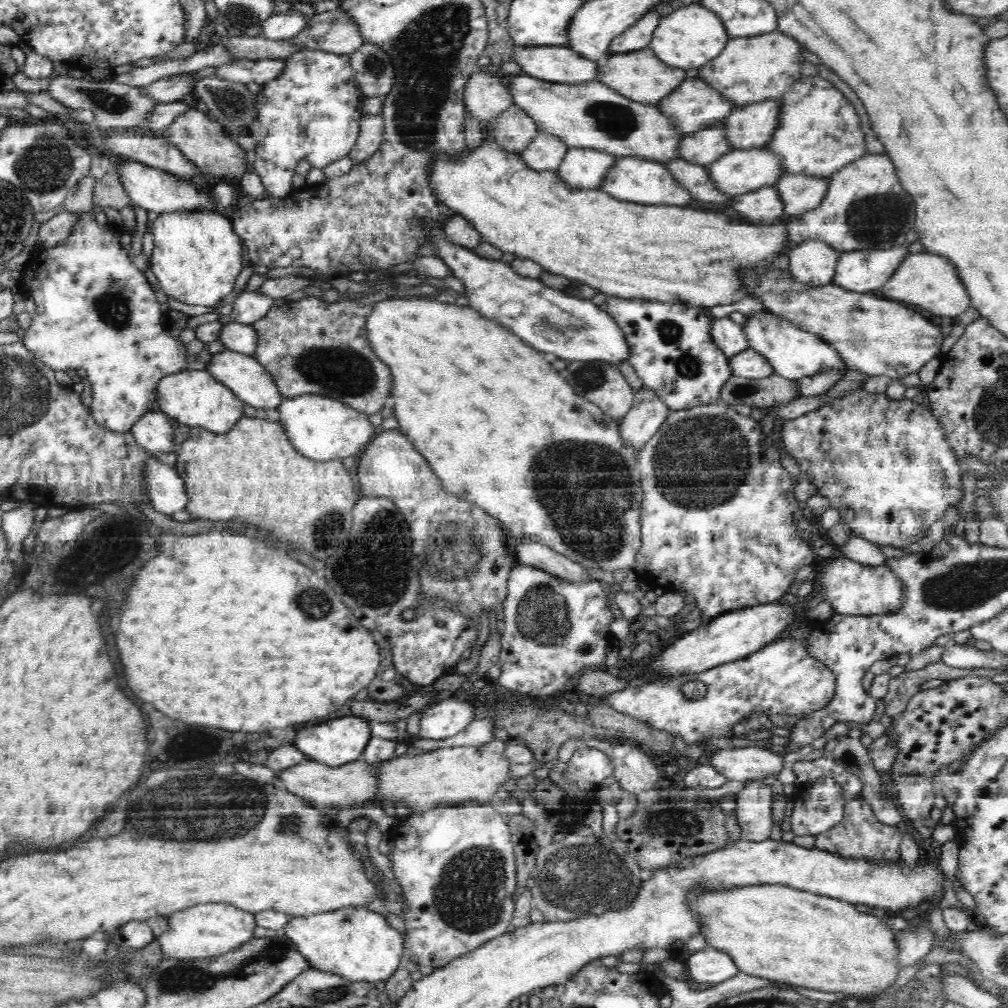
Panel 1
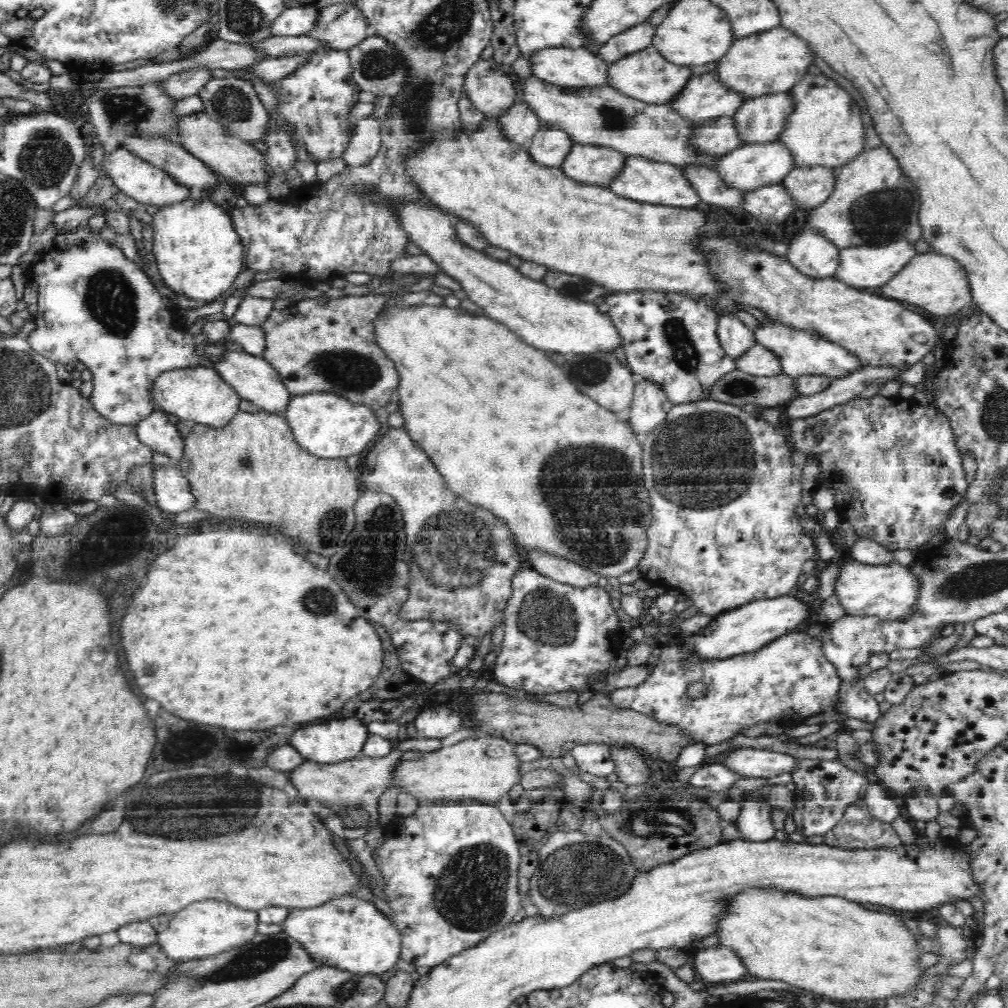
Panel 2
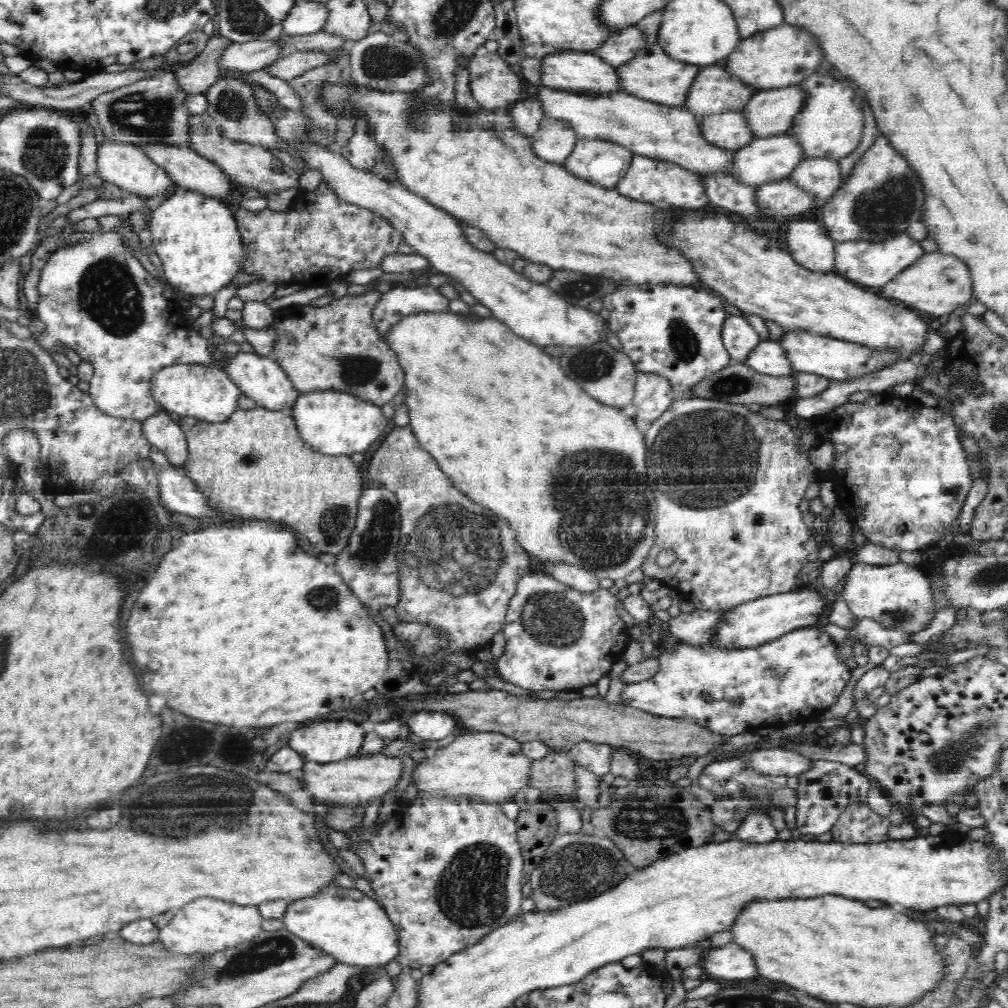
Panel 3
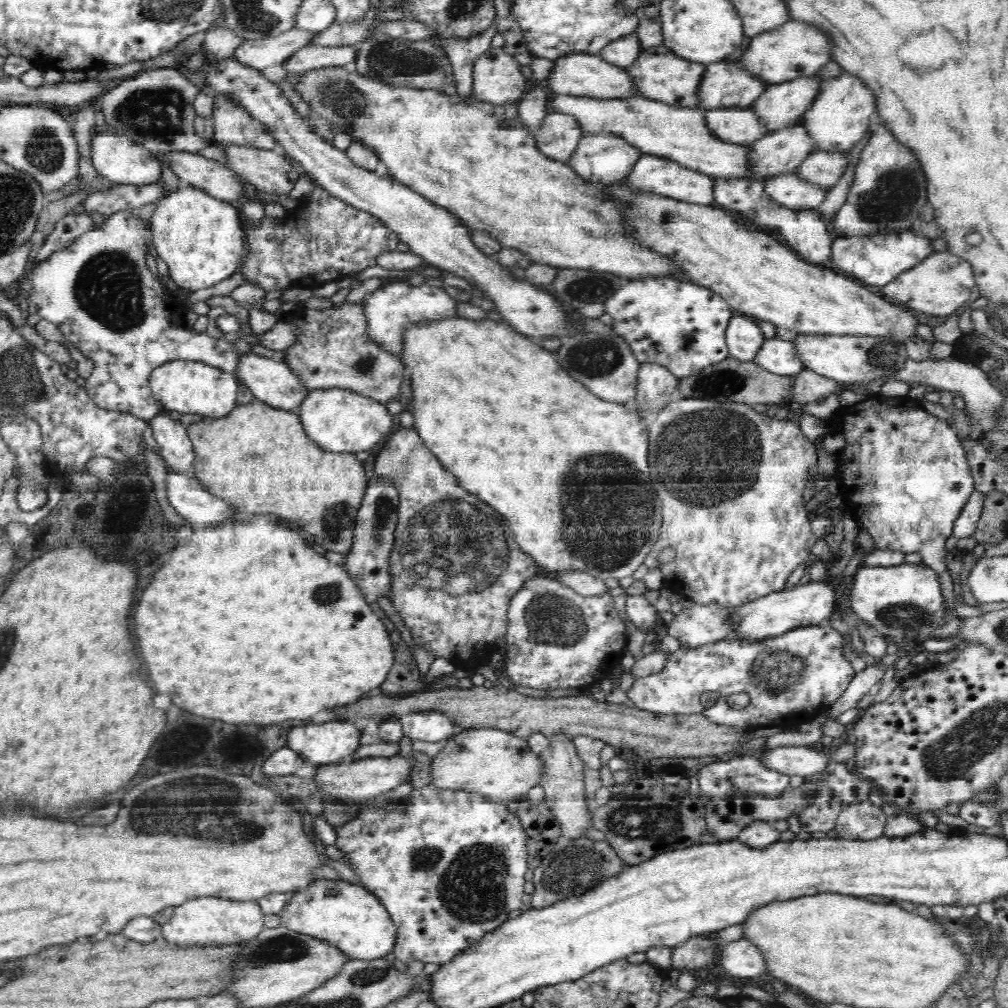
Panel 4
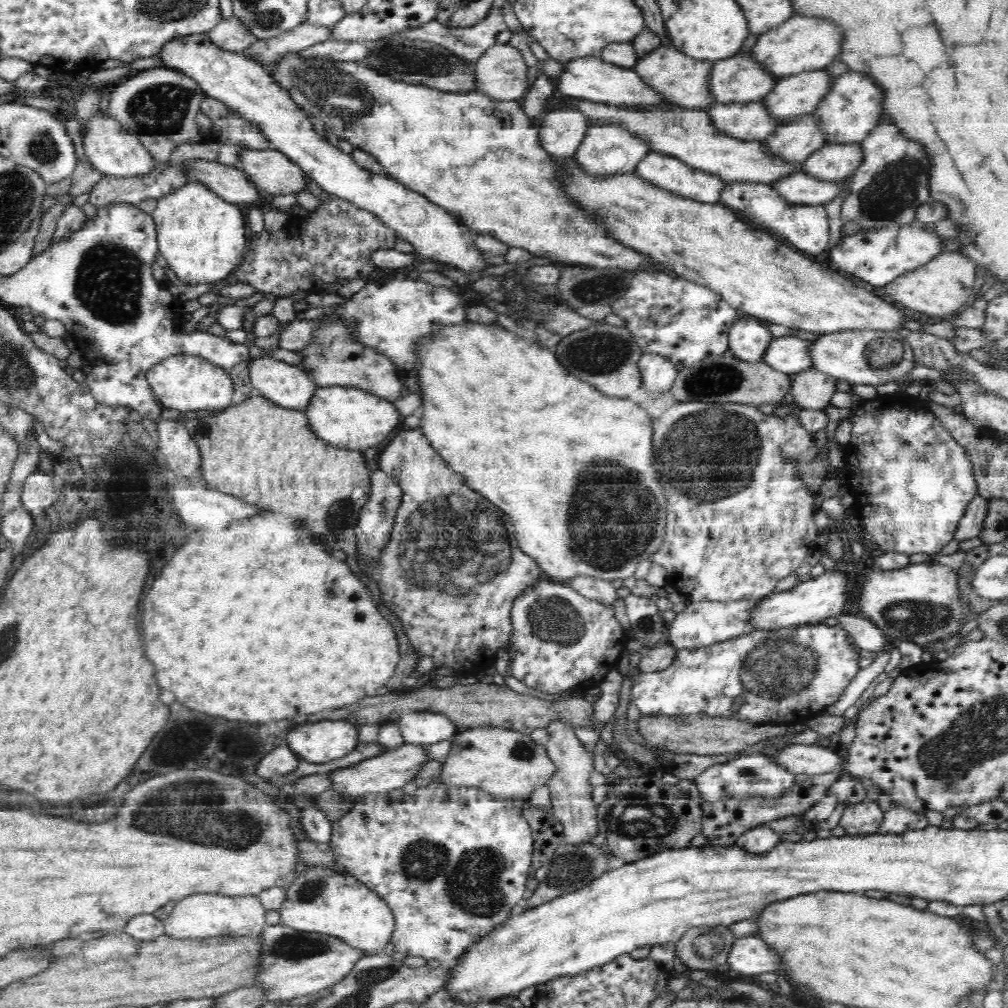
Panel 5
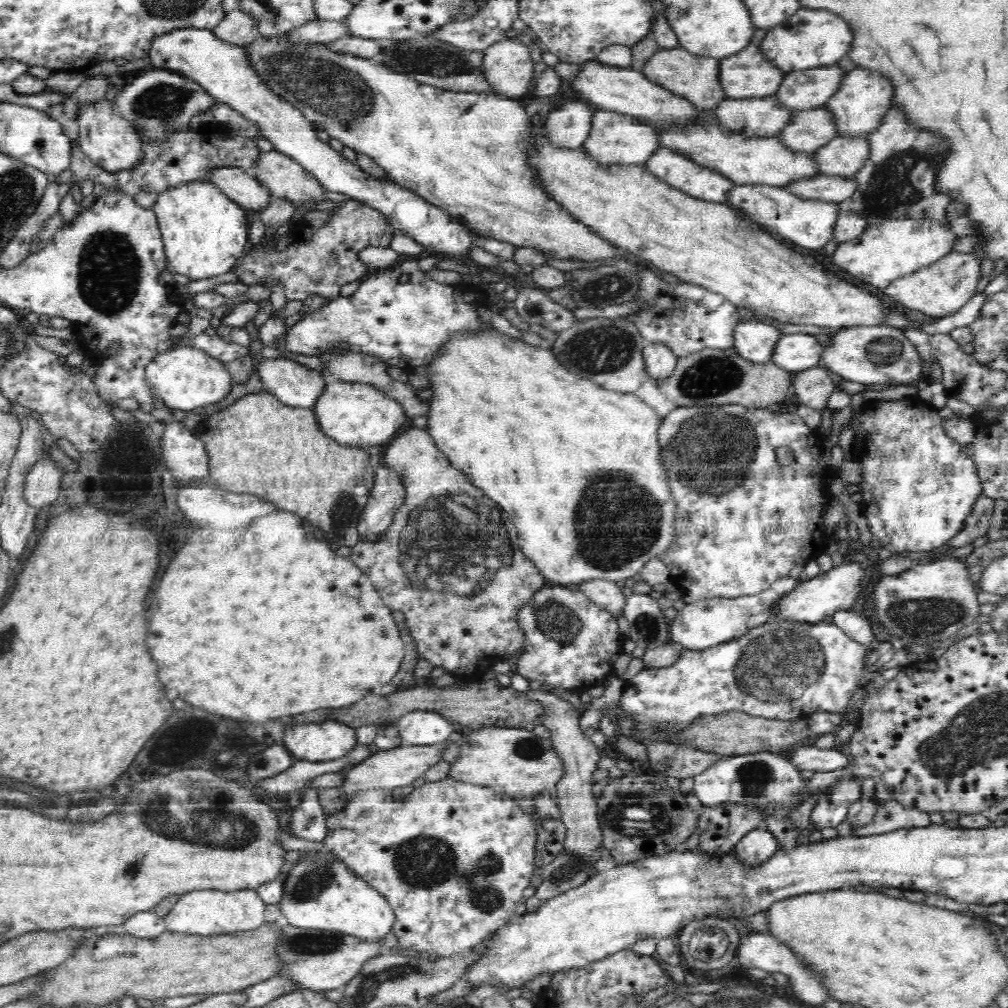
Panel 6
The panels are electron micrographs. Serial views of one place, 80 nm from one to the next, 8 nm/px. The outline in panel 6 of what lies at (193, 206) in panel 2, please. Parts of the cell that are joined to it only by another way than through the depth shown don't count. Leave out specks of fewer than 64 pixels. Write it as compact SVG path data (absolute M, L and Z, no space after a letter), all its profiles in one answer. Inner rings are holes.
M191 179L166 186L166 190L158 192L153 209L158 216L166 256L178 274L185 274L191 280L218 276L234 270L235 266L247 255L250 220L248 220L246 209L224 194L217 183Z

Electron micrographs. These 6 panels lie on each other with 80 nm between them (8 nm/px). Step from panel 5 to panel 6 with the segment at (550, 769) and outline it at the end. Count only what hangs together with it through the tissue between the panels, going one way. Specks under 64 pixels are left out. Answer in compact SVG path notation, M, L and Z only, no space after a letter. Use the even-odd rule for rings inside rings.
M521 726L494 727L483 728L476 732L467 731L465 735L458 737L460 745L459 758L455 763L451 764L449 772L450 777L456 778L462 782L472 782L489 786L495 789L498 795L506 795L509 797L534 797L544 790L551 791L558 786L561 778L565 776L566 762L564 754L553 746L553 739L540 738L534 731L526 730Z

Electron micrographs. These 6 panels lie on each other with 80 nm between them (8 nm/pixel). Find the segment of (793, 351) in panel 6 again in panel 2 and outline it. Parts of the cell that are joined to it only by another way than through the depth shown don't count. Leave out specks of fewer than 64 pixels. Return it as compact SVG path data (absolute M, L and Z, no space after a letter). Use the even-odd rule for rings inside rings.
M757 342L745 355L736 359L736 366L758 376L776 376L784 373L780 354L770 346Z

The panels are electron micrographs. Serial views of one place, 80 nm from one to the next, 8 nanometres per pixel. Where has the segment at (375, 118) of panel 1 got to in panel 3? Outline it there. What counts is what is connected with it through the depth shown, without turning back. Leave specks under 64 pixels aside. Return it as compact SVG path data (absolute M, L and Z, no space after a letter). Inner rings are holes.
M362 123L357 124L357 128L349 139L348 144L340 148L340 151L354 166L366 171L372 171L377 162L382 160L382 154L381 158L380 154L378 154L381 150L378 149L378 145L374 143L374 139L364 131L364 125L362 125Z

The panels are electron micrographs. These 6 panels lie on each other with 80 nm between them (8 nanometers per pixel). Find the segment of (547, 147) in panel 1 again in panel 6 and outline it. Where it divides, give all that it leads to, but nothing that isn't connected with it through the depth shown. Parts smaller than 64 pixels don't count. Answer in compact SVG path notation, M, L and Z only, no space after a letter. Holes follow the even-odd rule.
M573 100L549 112L545 134L562 148L576 148L584 144L590 134L596 108L588 101Z

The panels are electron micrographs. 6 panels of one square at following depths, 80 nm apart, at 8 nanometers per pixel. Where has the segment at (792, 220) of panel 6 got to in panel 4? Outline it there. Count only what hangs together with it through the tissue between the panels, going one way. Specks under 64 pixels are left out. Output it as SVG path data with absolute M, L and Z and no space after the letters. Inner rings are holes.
M716 179L715 205L726 208L728 211L740 212L742 216L748 216L750 220L756 218L758 224L776 228L786 238L792 251L798 253L808 262L829 266L831 244L835 237L828 218L817 208L794 209L793 207L782 206L782 203L773 198L773 195L766 190L764 180Z

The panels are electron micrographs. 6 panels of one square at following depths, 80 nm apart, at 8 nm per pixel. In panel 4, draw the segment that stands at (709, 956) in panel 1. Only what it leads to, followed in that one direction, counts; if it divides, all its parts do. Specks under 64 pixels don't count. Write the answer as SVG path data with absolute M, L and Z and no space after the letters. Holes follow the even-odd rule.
M743 937L736 942L730 942L724 947L720 962L726 973L732 976L751 977L770 972L770 962L765 951L752 939Z

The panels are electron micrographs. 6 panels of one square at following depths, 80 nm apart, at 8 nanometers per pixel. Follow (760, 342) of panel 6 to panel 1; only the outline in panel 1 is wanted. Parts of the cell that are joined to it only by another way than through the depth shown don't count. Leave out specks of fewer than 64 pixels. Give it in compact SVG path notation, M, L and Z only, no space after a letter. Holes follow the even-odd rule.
M729 316L715 318L711 333L716 346L728 357L736 356L750 347L744 325L737 324Z

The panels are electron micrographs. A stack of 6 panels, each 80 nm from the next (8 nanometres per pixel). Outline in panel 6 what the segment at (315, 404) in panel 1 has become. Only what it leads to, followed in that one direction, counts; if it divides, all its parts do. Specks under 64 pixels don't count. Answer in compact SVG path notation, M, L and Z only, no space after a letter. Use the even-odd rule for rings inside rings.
M336 379L329 381L326 388L313 409L318 412L322 430L338 443L364 448L381 446L394 440L408 420L401 403L372 382Z

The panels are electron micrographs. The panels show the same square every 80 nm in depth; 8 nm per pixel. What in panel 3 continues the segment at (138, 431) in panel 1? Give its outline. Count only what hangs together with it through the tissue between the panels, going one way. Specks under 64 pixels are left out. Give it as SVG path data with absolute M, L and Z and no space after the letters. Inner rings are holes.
M165 411L144 422L144 435L148 443L164 453L169 466L183 468L190 456L190 446L180 424L170 419Z

